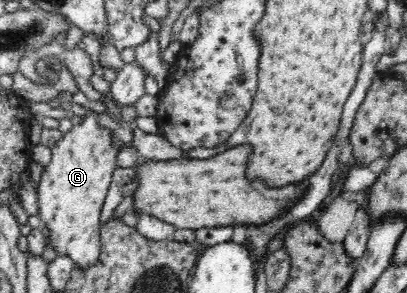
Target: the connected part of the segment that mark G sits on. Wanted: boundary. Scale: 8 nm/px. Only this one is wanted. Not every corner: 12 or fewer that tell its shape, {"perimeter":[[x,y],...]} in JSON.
{"perimeter":[[89,110],[52,144],[38,217],[58,255],[98,262],[118,148]]}

